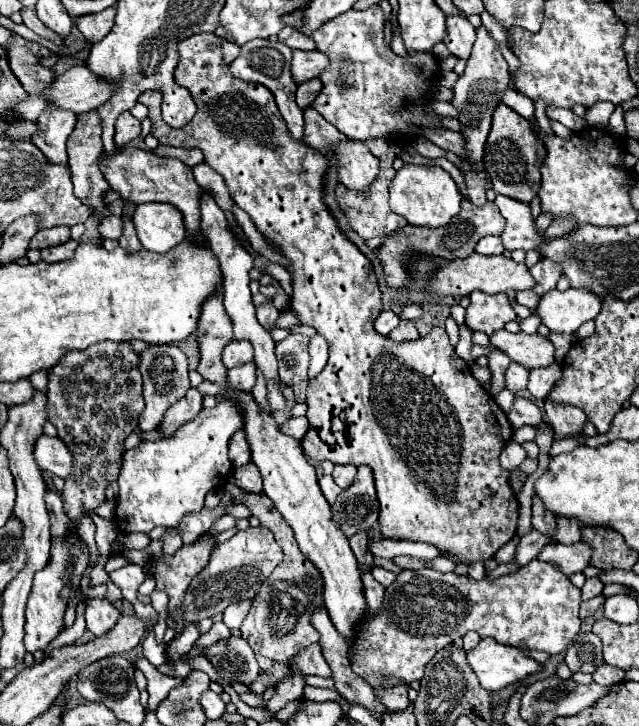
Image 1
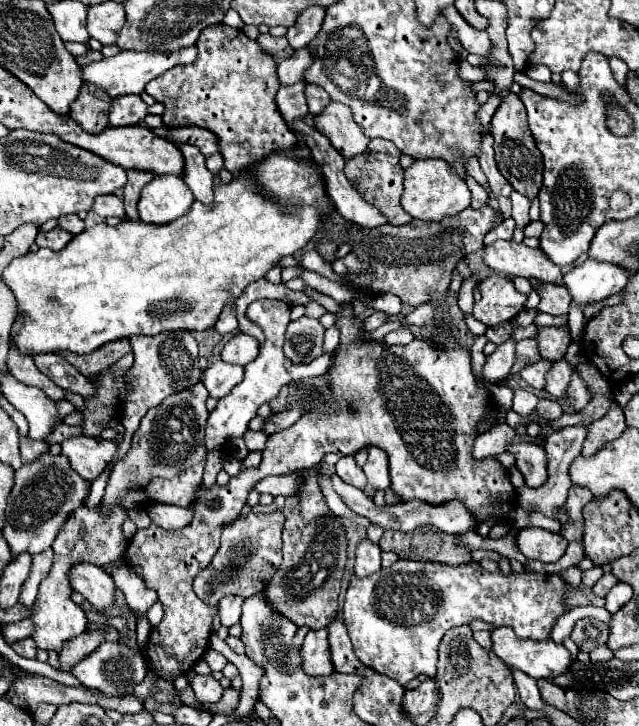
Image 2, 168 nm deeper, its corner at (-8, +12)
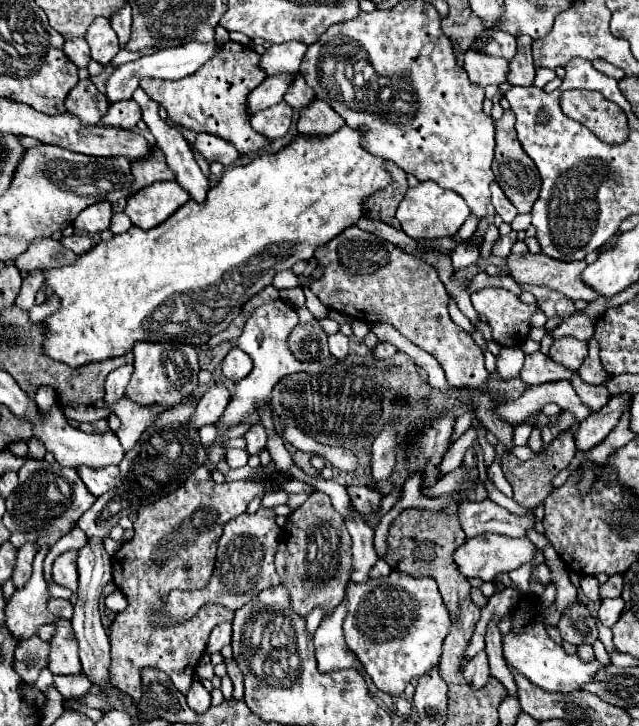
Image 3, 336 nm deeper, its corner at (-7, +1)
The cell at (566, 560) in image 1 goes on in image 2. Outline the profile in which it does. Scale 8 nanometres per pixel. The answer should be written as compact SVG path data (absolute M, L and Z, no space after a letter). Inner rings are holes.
M522 528L518 532L518 546L526 558L558 562L568 548L568 540L544 528Z

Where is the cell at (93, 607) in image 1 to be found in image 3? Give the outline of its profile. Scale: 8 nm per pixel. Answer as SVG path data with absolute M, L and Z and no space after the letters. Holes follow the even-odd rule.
M71 549L53 561L53 581L61 587L69 587L73 593L77 591L77 553L77 549Z

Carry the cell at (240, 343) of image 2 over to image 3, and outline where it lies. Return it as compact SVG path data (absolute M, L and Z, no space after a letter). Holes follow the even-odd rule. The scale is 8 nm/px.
M233 347L227 357L223 359L223 375L231 381L241 381L243 377L247 377L253 369L253 363L251 363L251 357L241 351L239 347Z

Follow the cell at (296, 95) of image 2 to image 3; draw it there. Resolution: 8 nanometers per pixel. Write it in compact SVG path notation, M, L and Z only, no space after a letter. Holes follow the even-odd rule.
M285 101L277 103L265 111L259 111L257 115L251 115L251 127L267 139L279 139L287 133L293 121L291 113L293 109Z

